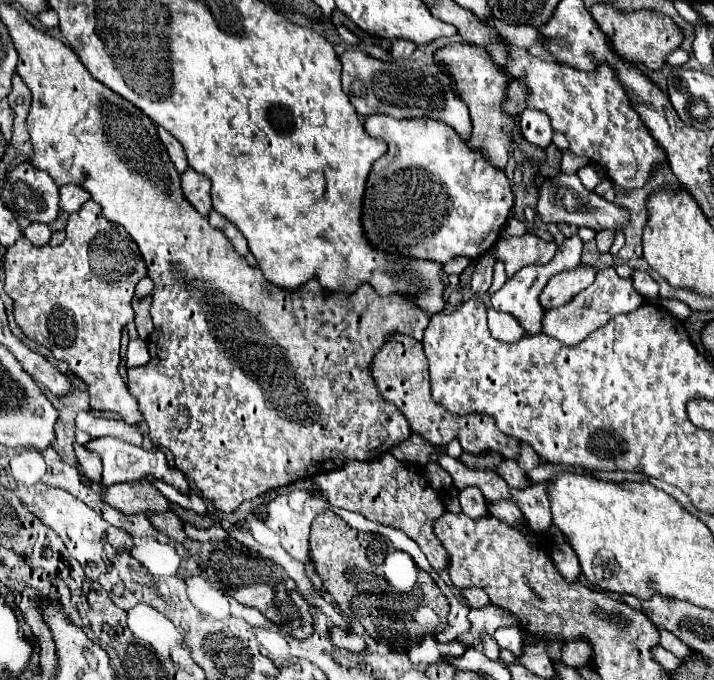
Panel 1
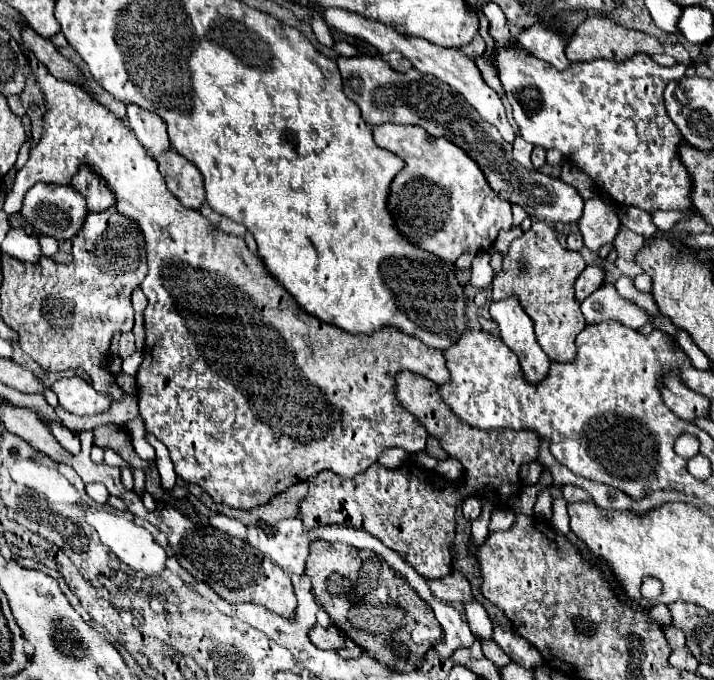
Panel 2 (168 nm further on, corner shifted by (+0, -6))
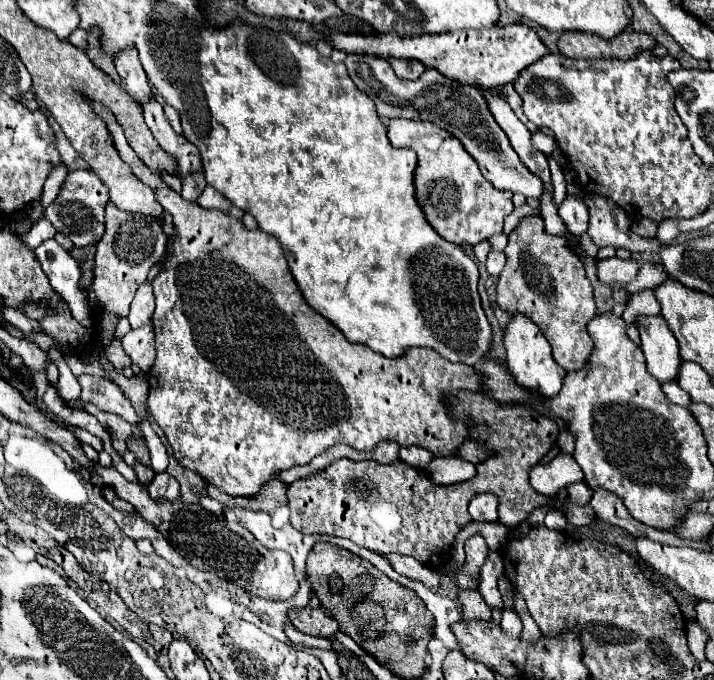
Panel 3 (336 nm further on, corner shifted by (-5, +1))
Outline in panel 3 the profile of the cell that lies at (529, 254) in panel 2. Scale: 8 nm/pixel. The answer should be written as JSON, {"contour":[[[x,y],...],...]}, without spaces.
{"contour":[[[526,216],[508,236],[506,266],[498,276],[498,306],[510,314],[522,312],[540,326],[552,344],[554,360],[564,370],[580,370],[592,352],[592,340],[586,332],[588,320],[596,316],[592,286],[586,278],[580,256],[574,254],[566,238],[548,234],[540,216]]]}

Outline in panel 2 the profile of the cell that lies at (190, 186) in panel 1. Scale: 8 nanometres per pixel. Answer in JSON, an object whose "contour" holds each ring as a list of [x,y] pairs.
{"contour":[[[171,149],[165,155],[157,155],[155,161],[167,183],[167,189],[181,201],[181,205],[189,209],[199,209],[201,203],[205,203],[203,175],[193,163],[189,163],[189,159]]]}

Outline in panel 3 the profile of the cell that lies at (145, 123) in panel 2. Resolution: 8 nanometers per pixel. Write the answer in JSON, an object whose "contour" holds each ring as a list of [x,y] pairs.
{"contour":[[[126,48],[126,52],[120,52],[120,56],[116,56],[114,62],[116,62],[116,70],[122,78],[122,88],[138,104],[146,104],[146,102],[154,100],[154,92],[146,80],[146,72],[142,70],[142,64],[140,64],[134,48]]]}

